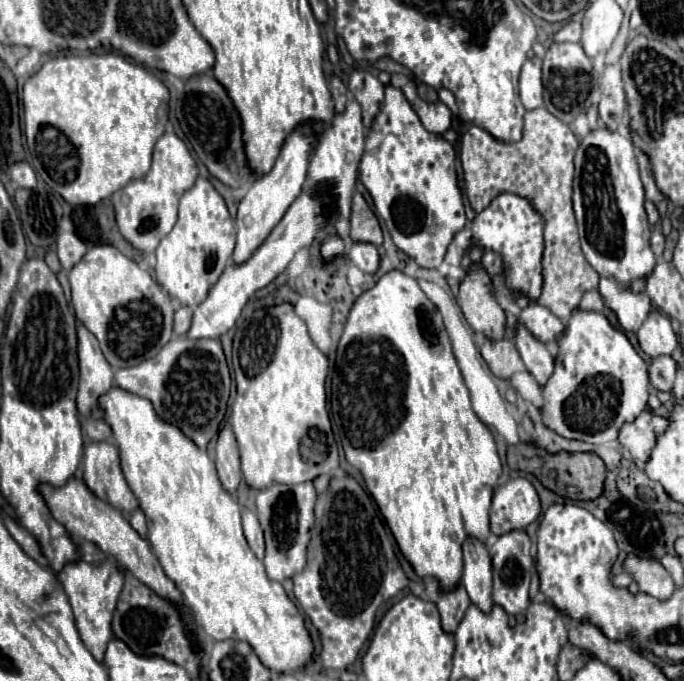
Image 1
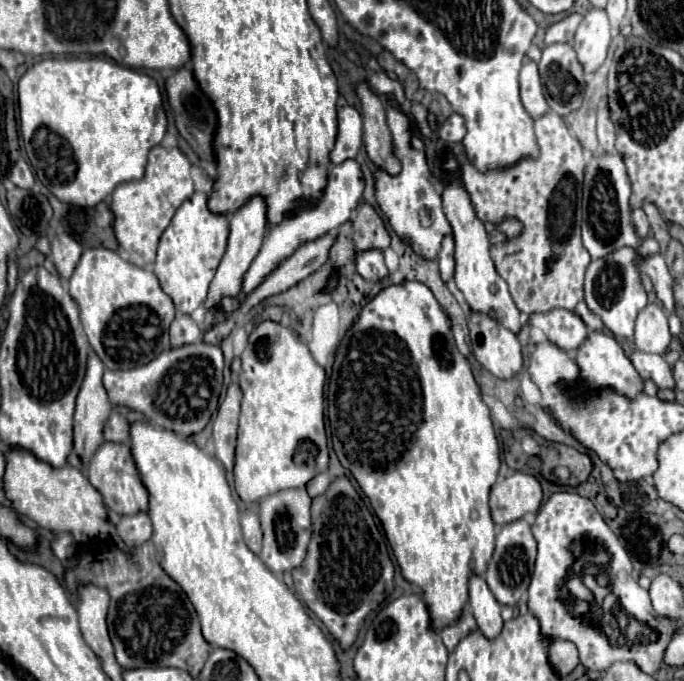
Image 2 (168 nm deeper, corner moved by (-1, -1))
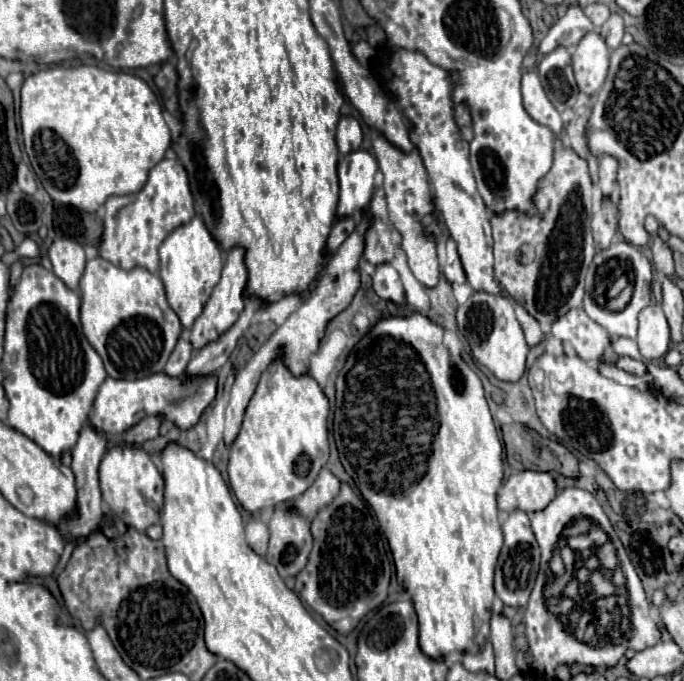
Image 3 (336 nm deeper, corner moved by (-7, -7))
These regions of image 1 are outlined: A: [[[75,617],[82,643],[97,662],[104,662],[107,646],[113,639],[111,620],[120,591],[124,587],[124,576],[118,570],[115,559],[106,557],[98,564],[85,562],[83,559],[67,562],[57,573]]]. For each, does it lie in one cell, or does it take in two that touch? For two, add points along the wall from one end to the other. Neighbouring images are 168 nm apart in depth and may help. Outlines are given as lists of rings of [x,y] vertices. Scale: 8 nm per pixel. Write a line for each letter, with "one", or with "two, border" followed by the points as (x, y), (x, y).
A: one

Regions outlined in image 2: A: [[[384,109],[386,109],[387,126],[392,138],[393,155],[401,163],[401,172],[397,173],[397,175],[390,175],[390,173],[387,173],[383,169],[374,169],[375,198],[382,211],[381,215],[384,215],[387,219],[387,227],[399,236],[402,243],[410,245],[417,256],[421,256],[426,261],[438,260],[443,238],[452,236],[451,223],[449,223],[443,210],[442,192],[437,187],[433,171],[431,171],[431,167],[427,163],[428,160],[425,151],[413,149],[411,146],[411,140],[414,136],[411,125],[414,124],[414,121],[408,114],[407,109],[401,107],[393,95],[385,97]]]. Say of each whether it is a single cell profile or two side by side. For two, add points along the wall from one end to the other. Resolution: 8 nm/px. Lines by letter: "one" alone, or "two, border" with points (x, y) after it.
A: one

